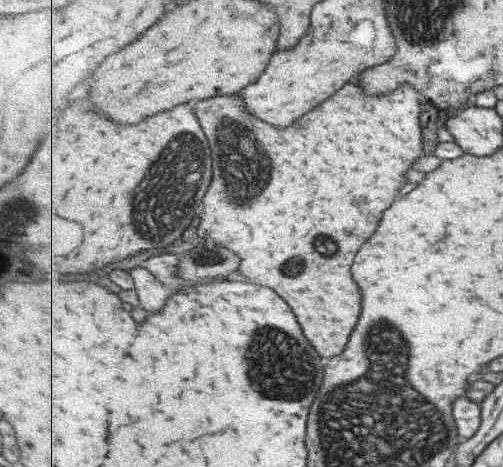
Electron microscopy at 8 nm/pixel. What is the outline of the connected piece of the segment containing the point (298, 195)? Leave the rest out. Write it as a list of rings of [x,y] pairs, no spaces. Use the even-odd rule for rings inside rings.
[[[355,79],[351,82],[353,84],[344,86],[341,92],[333,94],[333,98],[325,100],[317,110],[313,110],[313,114],[305,114],[305,118],[301,118],[301,122],[297,122],[297,126],[289,126],[285,130],[277,130],[277,128],[265,124],[265,120],[255,118],[251,112],[247,112],[247,108],[243,108],[245,102],[239,96],[221,96],[221,98],[203,100],[203,102],[199,102],[199,108],[197,108],[201,126],[203,126],[205,134],[209,134],[209,142],[213,142],[215,178],[213,178],[213,186],[209,188],[209,194],[205,196],[205,210],[203,210],[200,224],[196,228],[196,235],[206,240],[210,248],[219,244],[219,246],[237,252],[241,256],[239,272],[246,276],[247,281],[261,283],[263,286],[273,286],[273,290],[277,290],[281,296],[285,296],[285,302],[289,302],[289,306],[293,306],[293,312],[297,314],[297,320],[301,322],[305,336],[313,342],[315,350],[323,358],[339,356],[349,344],[351,332],[357,326],[357,320],[361,316],[361,290],[353,282],[351,266],[353,266],[355,256],[357,256],[359,248],[363,246],[363,242],[375,234],[375,230],[383,218],[383,210],[387,210],[395,202],[399,190],[405,186],[407,172],[423,156],[423,150],[425,150],[423,130],[421,130],[421,100],[419,100],[419,92],[413,86],[403,86],[401,90],[397,90],[393,94],[371,96],[371,94],[363,93],[363,89]],[[329,242],[337,242],[337,250],[329,250]]]

